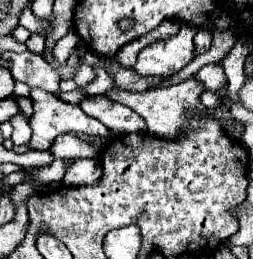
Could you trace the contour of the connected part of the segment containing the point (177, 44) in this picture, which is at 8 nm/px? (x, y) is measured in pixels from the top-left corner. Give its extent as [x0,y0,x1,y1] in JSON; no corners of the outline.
[135,25,197,77]

